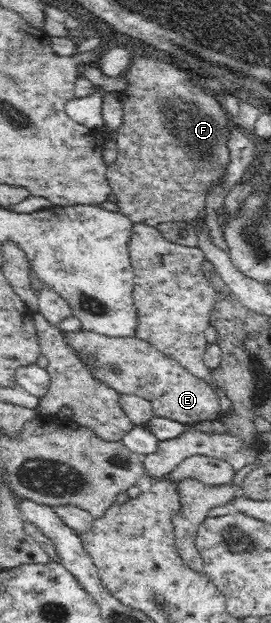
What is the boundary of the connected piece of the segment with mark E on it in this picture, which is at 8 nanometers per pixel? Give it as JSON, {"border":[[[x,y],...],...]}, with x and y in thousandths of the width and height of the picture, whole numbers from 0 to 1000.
{"border":[[[247,536],[240,546],[273,557],[280,568],[328,565],[343,570],[362,586],[328,589],[328,594],[351,608],[387,615],[410,626],[435,626],[446,634],[498,632],[546,642],[576,668],[690,681],[749,679],[753,673],[819,673],[830,668],[786,624],[760,612],[705,600],[668,583],[546,549],[498,539],[417,543],[376,536]]]}

